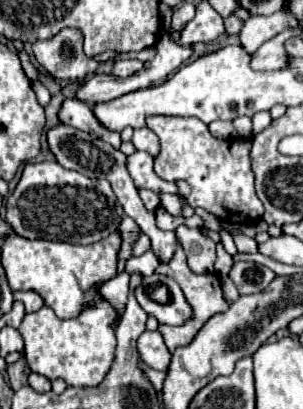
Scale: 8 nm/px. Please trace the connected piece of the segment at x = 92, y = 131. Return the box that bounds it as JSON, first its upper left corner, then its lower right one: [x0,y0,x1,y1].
[59,99,121,149]

